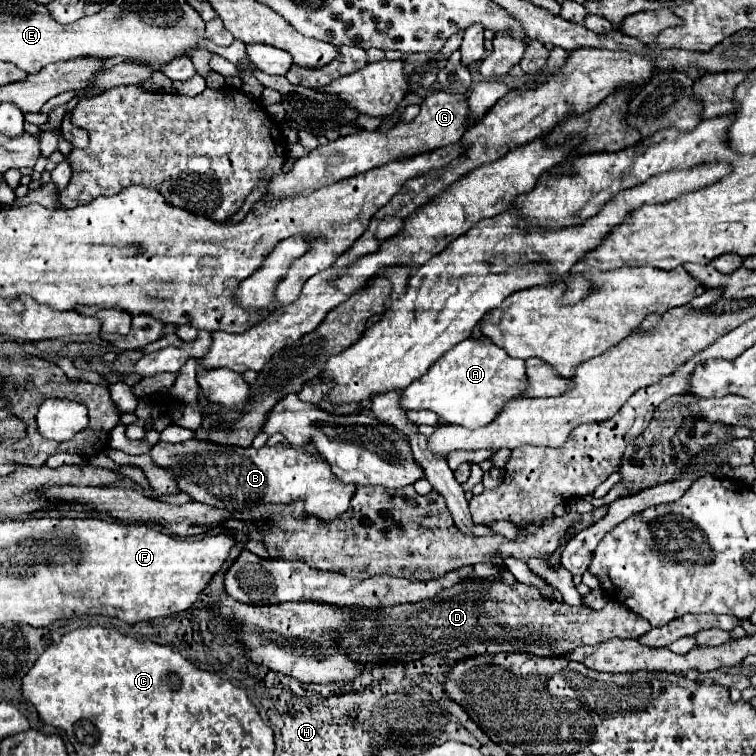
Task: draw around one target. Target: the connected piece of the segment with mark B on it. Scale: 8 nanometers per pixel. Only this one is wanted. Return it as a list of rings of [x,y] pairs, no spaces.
[[[186,440],[182,444],[160,442],[150,450],[150,456],[158,466],[170,468],[176,474],[182,492],[188,492],[196,502],[224,510],[250,510],[264,502],[286,504],[304,498],[308,514],[332,520],[348,510],[350,498],[356,492],[354,484],[344,484],[332,474],[326,460],[308,456],[304,450],[288,448],[284,444],[256,450],[218,446],[204,440]]]

